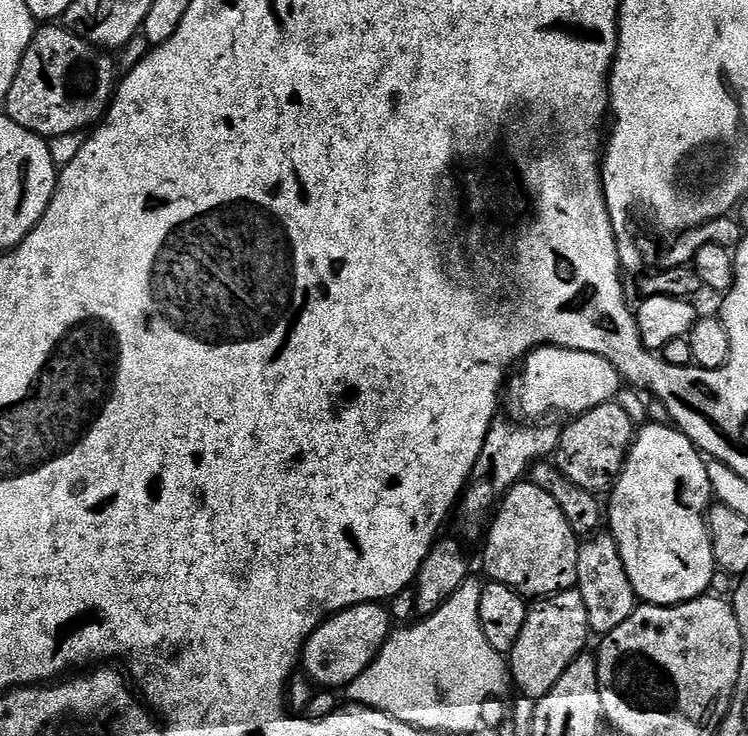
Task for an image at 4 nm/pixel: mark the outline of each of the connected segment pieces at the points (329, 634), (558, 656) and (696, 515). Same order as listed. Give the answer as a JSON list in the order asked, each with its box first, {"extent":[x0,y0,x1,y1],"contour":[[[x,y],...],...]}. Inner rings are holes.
[{"extent":[302,604,394,690],"contour":[[[359,604],[329,616],[323,624],[310,634],[304,643],[302,653],[302,672],[313,685],[324,690],[344,690],[358,678],[380,655],[384,645],[389,643],[394,621],[385,605]],[[304,668],[304,669],[303,669]]]},{"extent":[510,590,590,702],"contour":[[[579,590],[559,592],[556,596],[546,596],[537,599],[529,607],[526,626],[522,626],[522,634],[518,634],[518,642],[514,642],[514,650],[510,654],[510,680],[513,685],[520,687],[524,696],[529,696],[532,702],[542,699],[550,690],[554,690],[554,682],[566,674],[570,662],[578,658],[585,651],[588,644],[590,629],[588,627],[588,615],[586,614],[586,602],[582,602],[582,594]]]},{"extent":[606,423,718,604],"contour":[[[667,423],[664,424],[652,424],[649,428],[644,429],[641,427],[635,433],[632,444],[628,447],[624,468],[621,470],[620,476],[617,477],[616,483],[610,489],[610,495],[607,497],[607,499],[609,498],[608,504],[606,500],[606,528],[618,546],[618,554],[622,556],[622,566],[626,568],[626,574],[630,578],[630,586],[634,586],[637,597],[643,603],[685,604],[688,600],[697,600],[699,596],[705,595],[711,589],[708,587],[712,584],[712,575],[717,575],[718,572],[716,559],[712,553],[712,543],[710,542],[708,521],[706,519],[714,497],[710,486],[710,478],[708,477],[708,465],[700,449],[695,448],[690,442],[690,438],[686,438],[686,434],[681,432],[679,428],[669,426]]]}]

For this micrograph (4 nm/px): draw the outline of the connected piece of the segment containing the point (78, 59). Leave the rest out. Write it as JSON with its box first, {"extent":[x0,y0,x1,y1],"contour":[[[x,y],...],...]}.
{"extent":[2,26,118,138],"contour":[[[63,26],[41,27],[33,36],[18,66],[18,74],[2,106],[3,111],[11,120],[18,122],[18,126],[26,126],[26,130],[45,138],[65,136],[71,132],[91,129],[103,121],[104,113],[112,105],[118,83],[117,61],[113,57],[111,60],[108,56],[111,55],[107,51],[97,48],[95,44],[87,44],[85,40],[78,39]]]}

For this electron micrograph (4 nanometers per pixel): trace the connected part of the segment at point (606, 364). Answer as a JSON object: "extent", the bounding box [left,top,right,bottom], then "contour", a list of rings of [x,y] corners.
{"extent":[506,346,622,422],"contour":[[[545,346],[543,348],[533,348],[522,361],[520,376],[513,375],[510,383],[506,388],[506,396],[512,399],[512,404],[516,408],[520,408],[520,412],[524,416],[529,416],[529,421],[540,422],[543,416],[548,416],[551,412],[565,412],[568,418],[575,418],[588,412],[592,408],[597,408],[603,404],[615,401],[617,399],[620,388],[622,389],[622,381],[618,373],[614,370],[614,366],[606,358],[602,358],[598,354],[590,354],[589,352],[575,352],[569,348],[553,348]]]}

